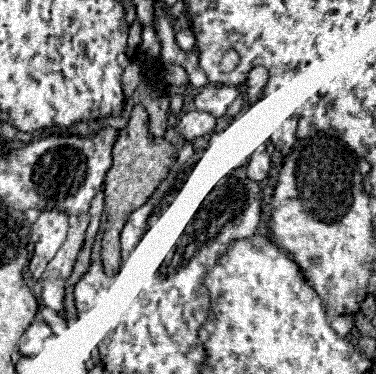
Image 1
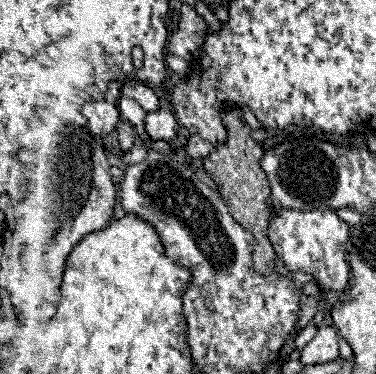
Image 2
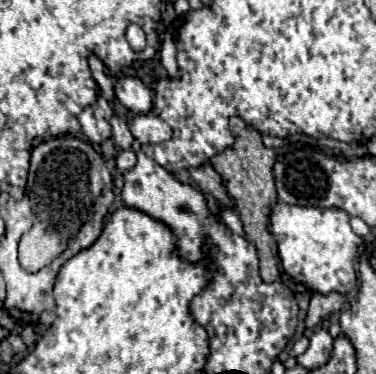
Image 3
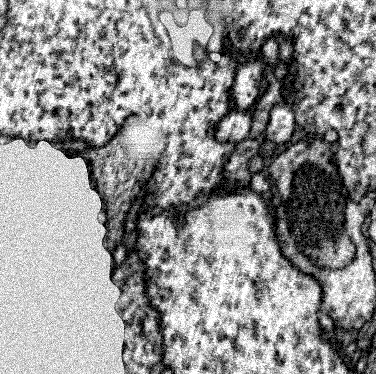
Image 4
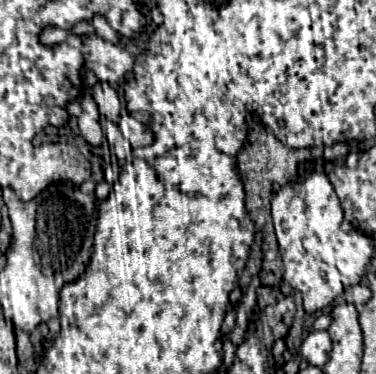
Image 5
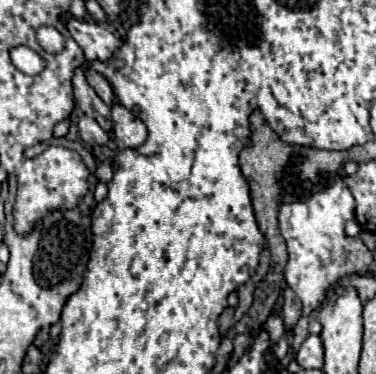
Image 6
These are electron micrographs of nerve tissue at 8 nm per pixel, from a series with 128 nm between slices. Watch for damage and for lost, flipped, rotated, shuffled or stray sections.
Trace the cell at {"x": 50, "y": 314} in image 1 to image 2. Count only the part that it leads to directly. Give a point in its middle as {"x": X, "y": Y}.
{"x": 306, "y": 335}

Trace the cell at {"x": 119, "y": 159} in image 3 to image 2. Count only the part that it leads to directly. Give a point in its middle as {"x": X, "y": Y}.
{"x": 138, "y": 153}

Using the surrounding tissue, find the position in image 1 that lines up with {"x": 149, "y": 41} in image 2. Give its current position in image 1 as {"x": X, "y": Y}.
{"x": 217, "y": 37}

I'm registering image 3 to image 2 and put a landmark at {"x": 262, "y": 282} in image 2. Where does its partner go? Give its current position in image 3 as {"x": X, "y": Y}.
{"x": 261, "y": 288}

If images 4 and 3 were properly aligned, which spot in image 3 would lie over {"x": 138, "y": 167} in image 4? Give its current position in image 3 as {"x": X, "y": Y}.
{"x": 237, "y": 167}

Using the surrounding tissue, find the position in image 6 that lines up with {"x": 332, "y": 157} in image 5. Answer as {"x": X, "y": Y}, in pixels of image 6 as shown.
{"x": 336, "y": 160}

